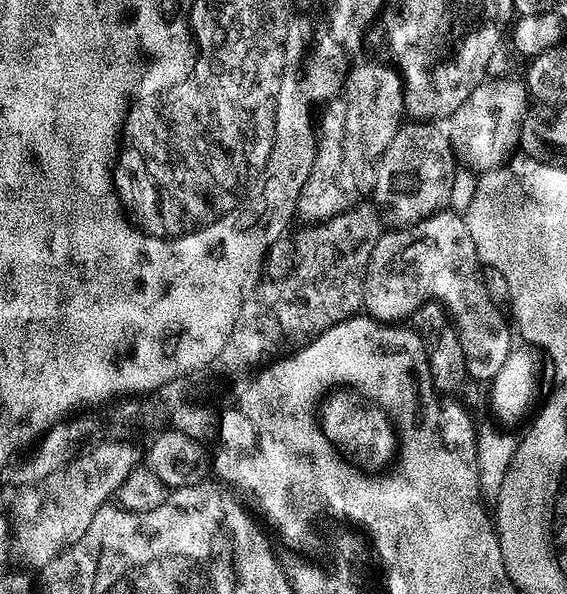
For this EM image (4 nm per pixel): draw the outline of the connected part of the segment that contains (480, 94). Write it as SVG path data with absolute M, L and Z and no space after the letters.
M512 77L488 78L481 82L450 116L452 127L447 127L446 133L452 140L452 148L461 159L468 158L467 165L473 171L483 172L503 165L519 147L520 125L530 105L530 91L521 79L519 82Z

